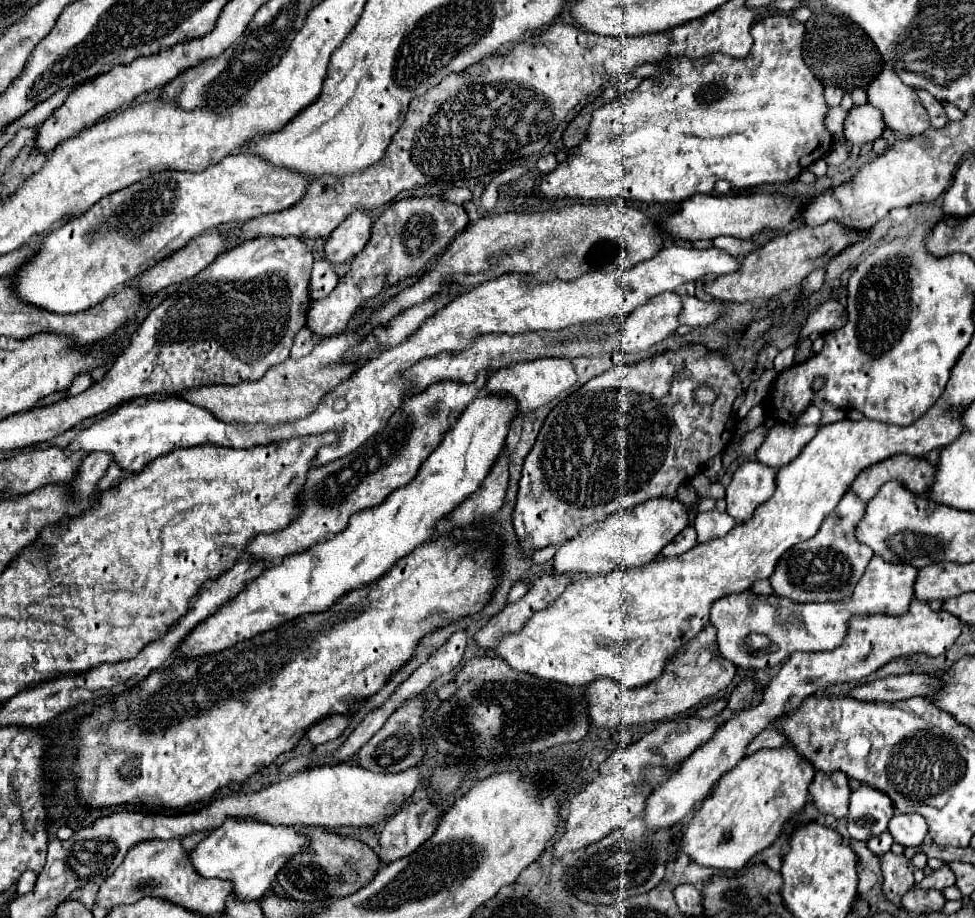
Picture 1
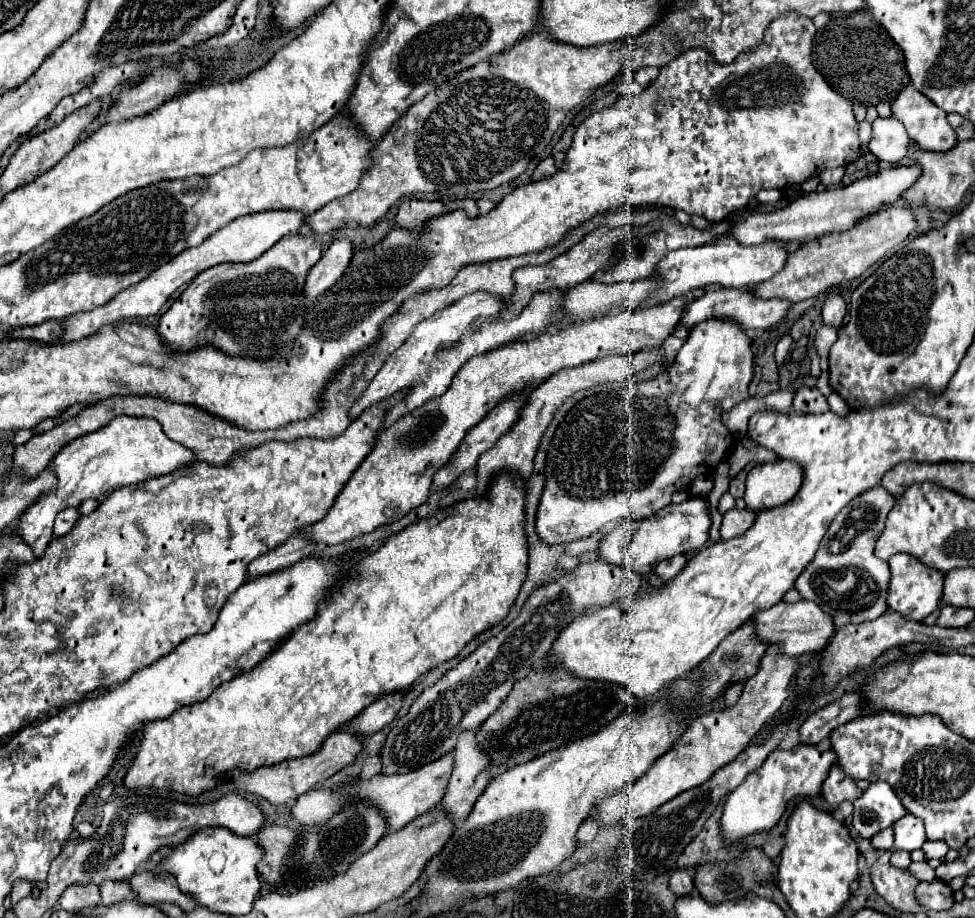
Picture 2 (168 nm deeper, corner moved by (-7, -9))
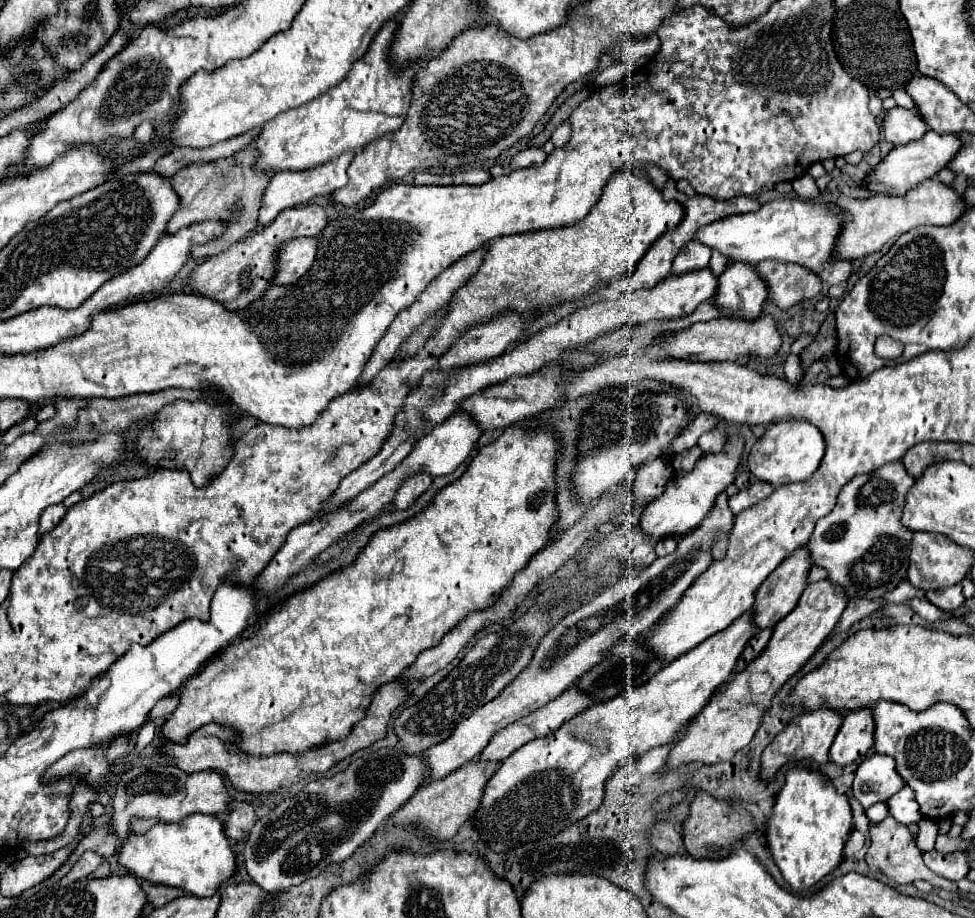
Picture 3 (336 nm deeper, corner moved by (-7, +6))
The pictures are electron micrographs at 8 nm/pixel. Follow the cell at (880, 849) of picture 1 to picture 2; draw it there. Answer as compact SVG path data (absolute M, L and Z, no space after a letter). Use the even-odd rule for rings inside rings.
M884 828L872 836L872 846L876 850L892 850L894 848L894 832L892 828Z

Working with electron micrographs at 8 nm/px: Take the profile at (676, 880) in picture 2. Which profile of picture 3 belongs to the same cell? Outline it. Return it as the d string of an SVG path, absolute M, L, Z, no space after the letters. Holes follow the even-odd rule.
M666 821L656 823L654 829L650 831L650 841L652 841L652 847L658 853L662 853L664 857L674 857L674 855L686 853L684 845L682 845L682 833L672 823L666 823Z

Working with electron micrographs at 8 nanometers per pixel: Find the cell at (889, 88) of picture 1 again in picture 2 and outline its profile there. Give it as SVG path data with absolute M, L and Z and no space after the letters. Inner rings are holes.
M912 84L906 86L892 102L892 112L906 126L910 138L922 150L948 152L958 144L954 128L934 102L920 94Z

